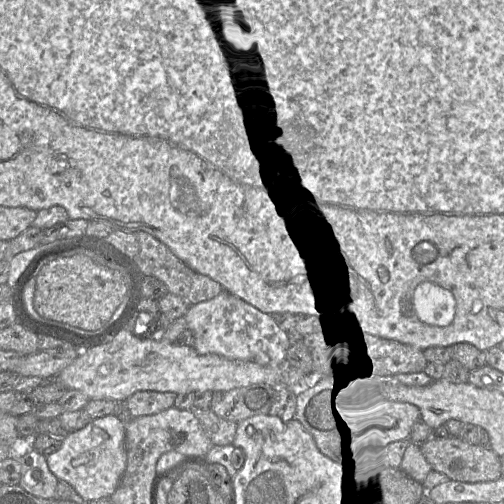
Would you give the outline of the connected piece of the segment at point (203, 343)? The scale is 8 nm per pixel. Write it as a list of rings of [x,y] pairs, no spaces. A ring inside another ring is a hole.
[[[227,291],[210,300],[190,305],[184,317],[187,328],[194,335],[194,348],[202,355],[218,354],[232,360],[277,367],[285,361],[291,344],[290,335],[277,325],[272,315]]]

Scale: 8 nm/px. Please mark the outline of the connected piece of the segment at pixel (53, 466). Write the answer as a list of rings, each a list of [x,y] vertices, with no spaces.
[[[116,414],[91,420],[84,428],[69,432],[61,447],[46,456],[50,471],[65,481],[87,502],[111,498],[127,465],[126,422]]]

